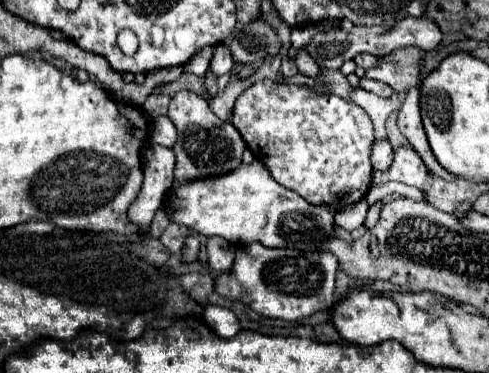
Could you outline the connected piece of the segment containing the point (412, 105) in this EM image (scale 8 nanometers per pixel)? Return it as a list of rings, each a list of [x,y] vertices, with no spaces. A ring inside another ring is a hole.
[[[412,87],[402,103],[402,109],[398,113],[398,127],[402,131],[402,135],[408,139],[408,143],[414,147],[414,151],[422,157],[422,161],[426,163],[426,167],[446,179],[446,181],[454,181],[456,177],[452,173],[446,173],[446,169],[442,169],[442,165],[438,165],[430,145],[428,145],[428,137],[422,125],[422,117],[420,117],[420,89]]]

